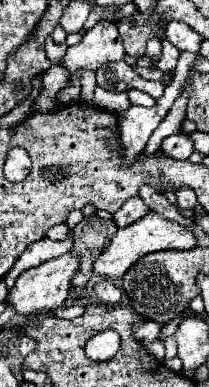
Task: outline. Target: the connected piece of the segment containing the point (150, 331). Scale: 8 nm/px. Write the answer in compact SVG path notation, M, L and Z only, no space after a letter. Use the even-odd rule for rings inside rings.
M147 320L143 326L139 326L139 328L135 330L135 338L137 338L141 344L149 344L149 342L159 340L159 332L161 332L161 326L155 324L155 322L151 322L151 320Z

